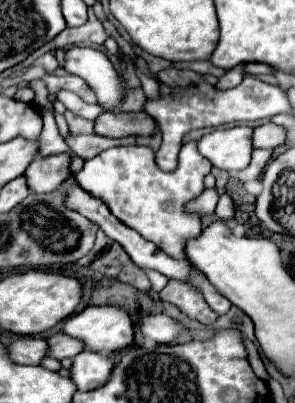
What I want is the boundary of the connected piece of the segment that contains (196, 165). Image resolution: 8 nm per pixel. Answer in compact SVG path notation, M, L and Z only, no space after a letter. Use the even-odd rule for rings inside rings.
M191 140L181 146L173 172L163 172L155 162L155 152L147 146L119 146L85 160L83 168L75 174L75 182L93 198L103 200L123 224L137 230L145 240L169 256L185 258L183 248L187 238L195 238L203 228L201 216L185 212L185 204L205 190L203 178L209 172L211 162L199 154L197 142Z

